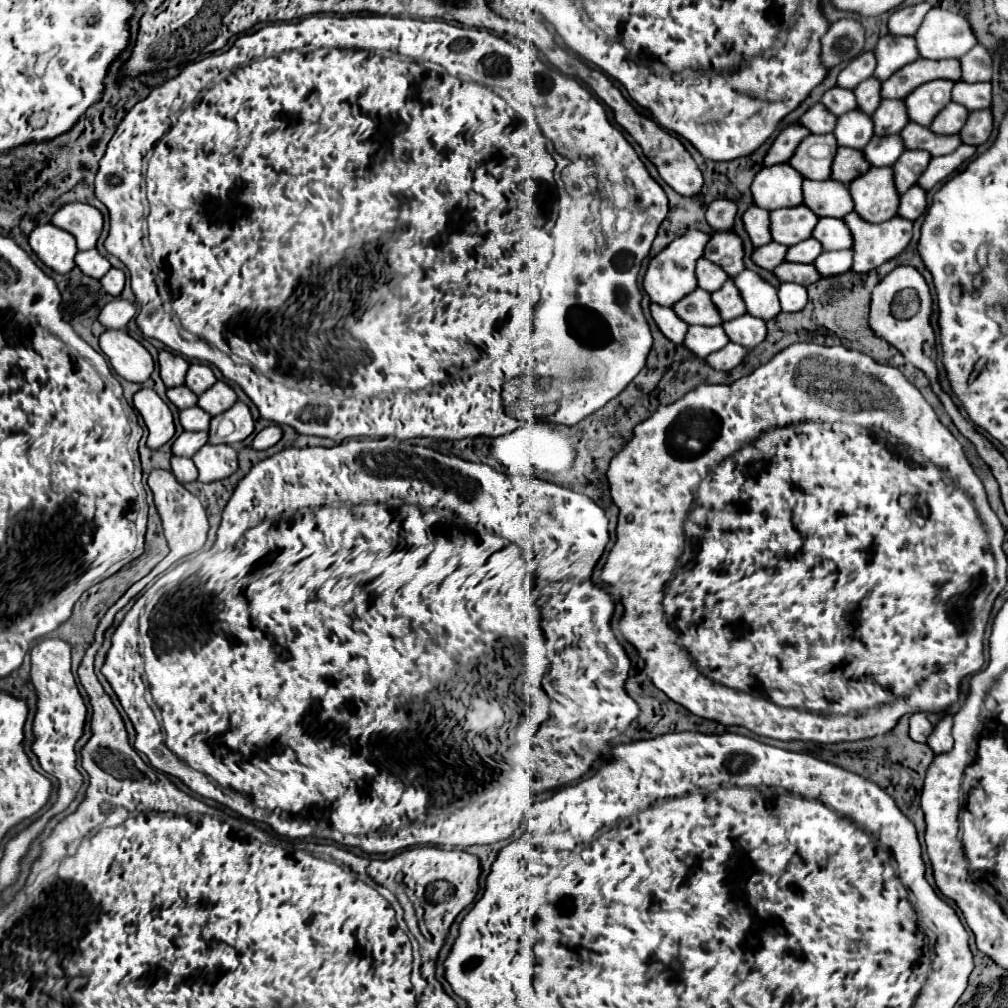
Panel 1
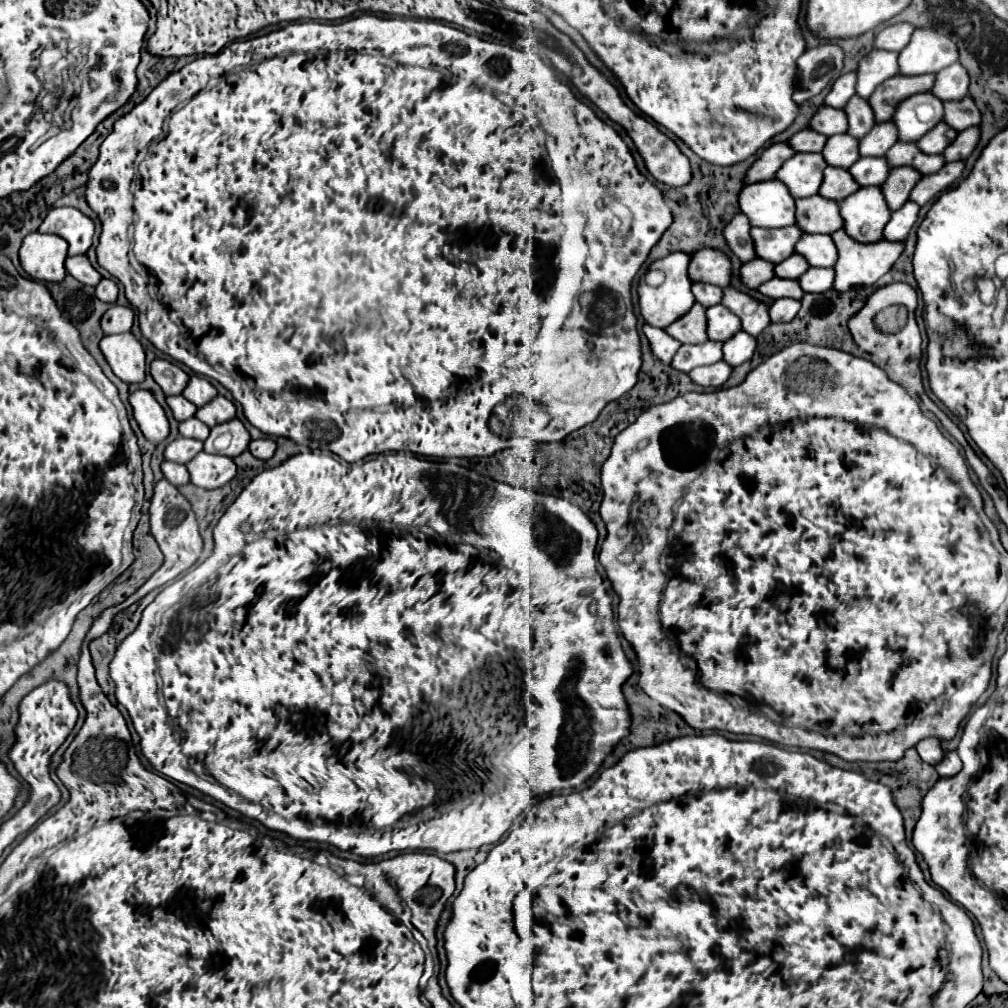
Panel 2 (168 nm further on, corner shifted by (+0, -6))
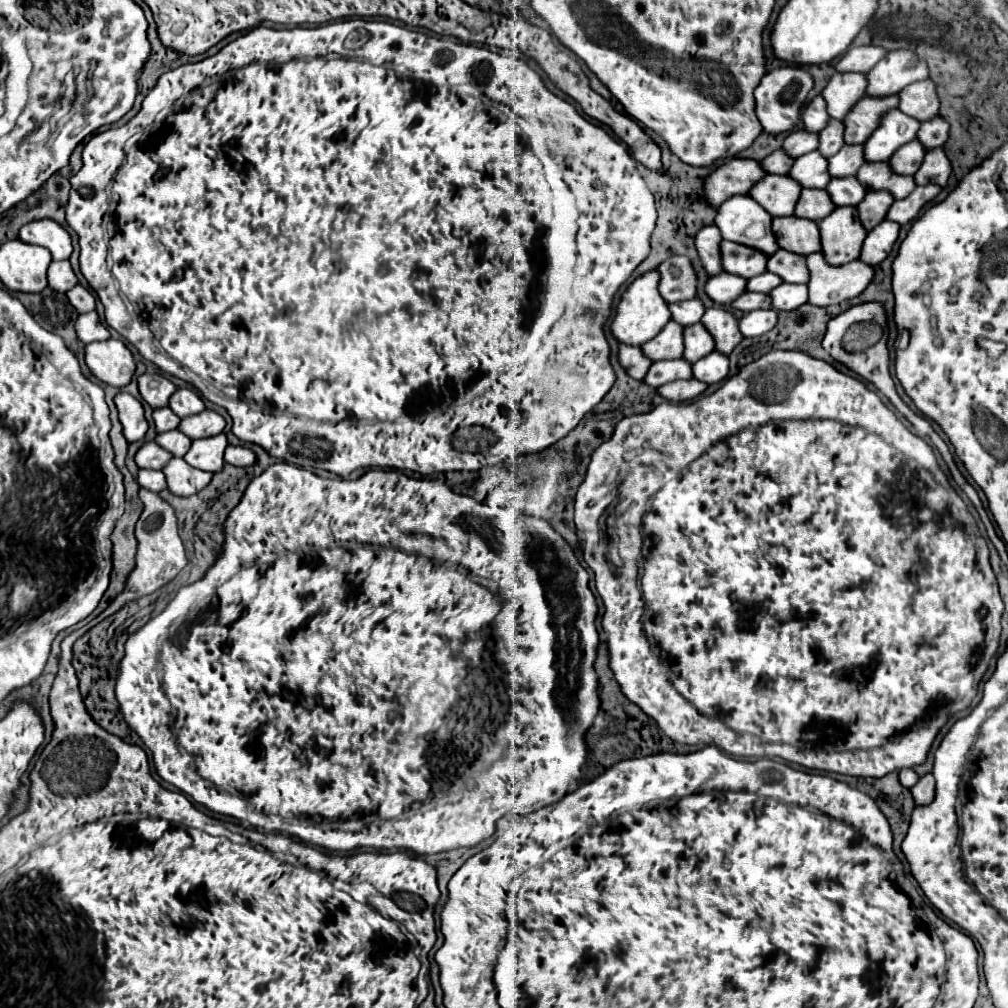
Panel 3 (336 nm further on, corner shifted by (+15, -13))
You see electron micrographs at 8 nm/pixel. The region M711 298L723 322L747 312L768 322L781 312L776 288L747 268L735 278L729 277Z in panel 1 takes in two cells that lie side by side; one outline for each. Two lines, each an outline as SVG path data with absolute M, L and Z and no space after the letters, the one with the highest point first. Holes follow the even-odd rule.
M745 268L744 271L736 274L734 284L740 291L748 313L768 322L781 312L776 288L772 287L758 273Z
M729 277L724 282L724 285L721 285L718 290L711 293L711 298L718 311L720 311L723 322L747 313L746 305L742 300L740 291L736 288L736 284L734 284L733 277Z

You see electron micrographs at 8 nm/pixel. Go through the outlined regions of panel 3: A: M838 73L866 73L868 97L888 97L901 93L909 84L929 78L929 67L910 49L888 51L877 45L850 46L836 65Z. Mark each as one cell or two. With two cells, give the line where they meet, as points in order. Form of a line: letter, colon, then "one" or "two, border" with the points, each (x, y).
A: two, border (888, 51), (877, 62), (867, 73)

